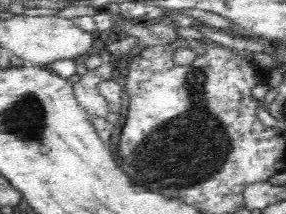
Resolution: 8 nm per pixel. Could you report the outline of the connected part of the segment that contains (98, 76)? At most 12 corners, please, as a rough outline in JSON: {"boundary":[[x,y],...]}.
{"boundary":[[108,60],[70,82],[78,105],[89,116],[106,116],[99,85],[112,79]]}

